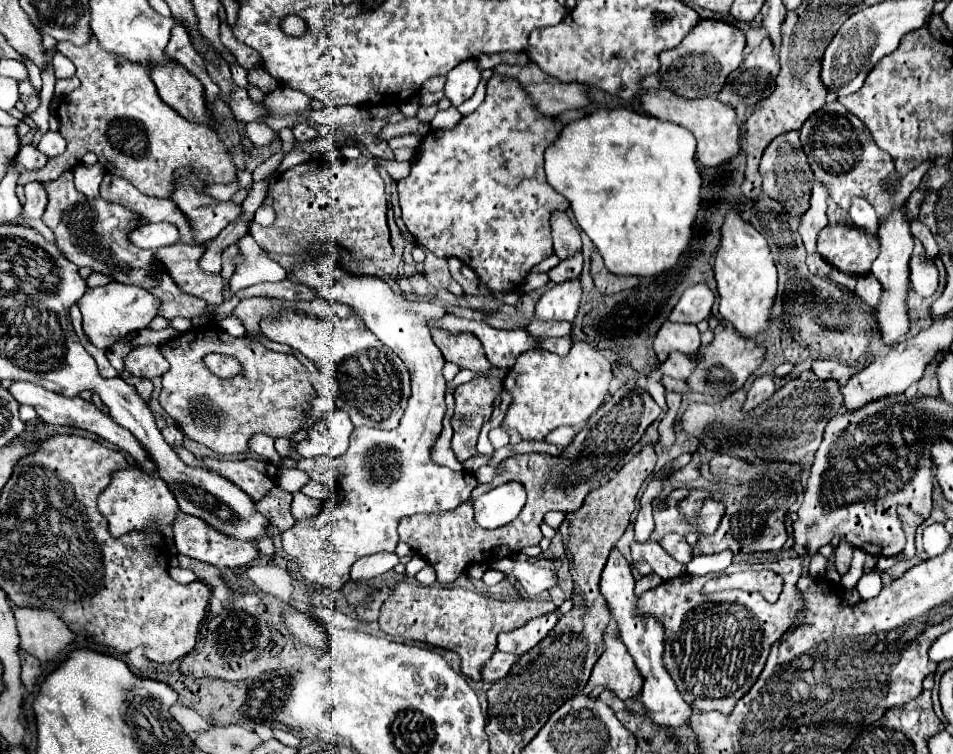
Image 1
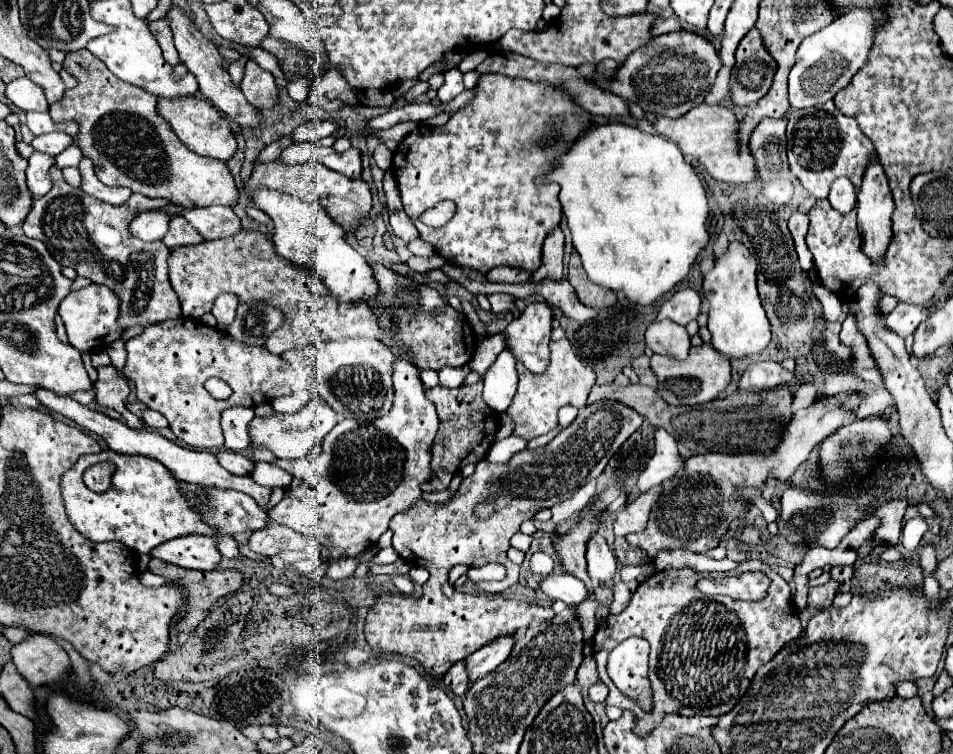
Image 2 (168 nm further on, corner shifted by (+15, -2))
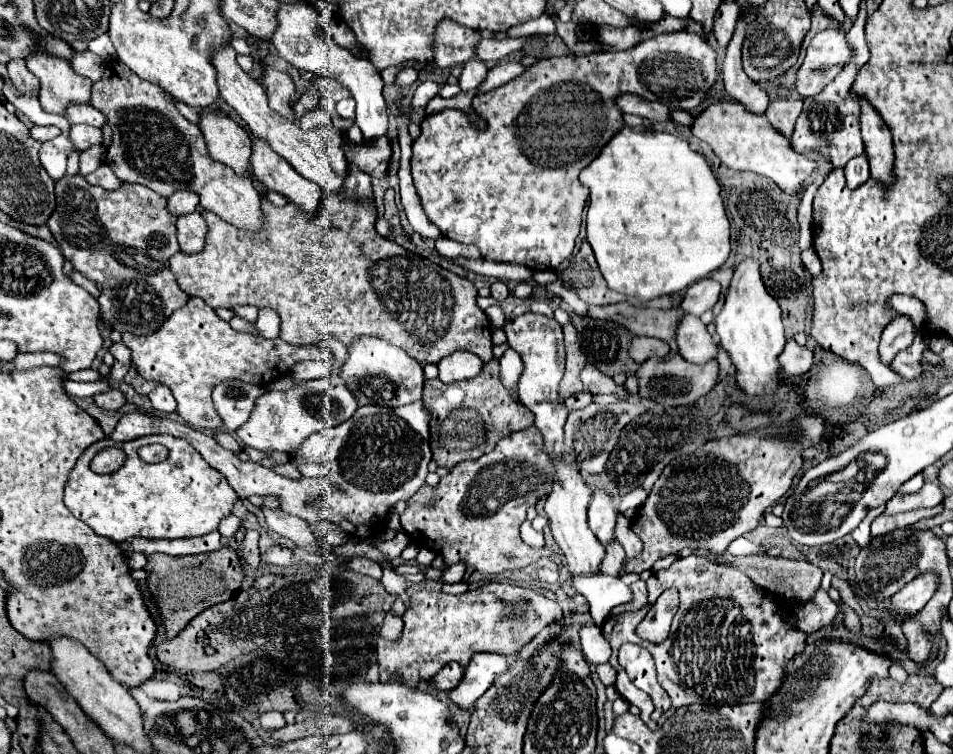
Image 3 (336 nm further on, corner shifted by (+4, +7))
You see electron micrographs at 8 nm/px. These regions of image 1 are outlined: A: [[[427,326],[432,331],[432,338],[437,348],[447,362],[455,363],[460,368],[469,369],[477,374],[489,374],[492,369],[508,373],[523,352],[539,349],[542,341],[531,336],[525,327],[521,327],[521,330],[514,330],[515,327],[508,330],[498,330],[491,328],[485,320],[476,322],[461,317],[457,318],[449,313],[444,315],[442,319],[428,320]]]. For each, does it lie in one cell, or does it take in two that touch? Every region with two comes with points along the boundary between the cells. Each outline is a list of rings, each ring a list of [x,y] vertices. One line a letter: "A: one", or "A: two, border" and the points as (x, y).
A: two, border (431, 330), (436, 327), (454, 332), (470, 331), (480, 341), (484, 354), (494, 368)

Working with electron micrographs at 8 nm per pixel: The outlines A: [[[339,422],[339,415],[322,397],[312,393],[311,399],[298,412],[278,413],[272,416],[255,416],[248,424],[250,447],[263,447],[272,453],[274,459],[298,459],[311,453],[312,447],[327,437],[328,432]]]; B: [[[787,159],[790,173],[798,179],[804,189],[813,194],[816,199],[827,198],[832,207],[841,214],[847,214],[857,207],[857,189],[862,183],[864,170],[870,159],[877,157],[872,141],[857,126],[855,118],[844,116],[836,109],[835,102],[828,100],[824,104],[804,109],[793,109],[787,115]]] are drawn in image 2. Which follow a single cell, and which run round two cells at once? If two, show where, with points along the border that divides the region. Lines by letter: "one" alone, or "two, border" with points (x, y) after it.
A: one
B: two, border (857, 188), (845, 176), (839, 176), (830, 185), (827, 198)

